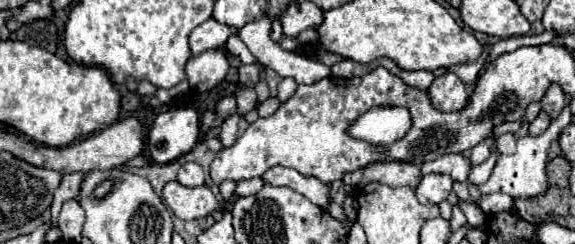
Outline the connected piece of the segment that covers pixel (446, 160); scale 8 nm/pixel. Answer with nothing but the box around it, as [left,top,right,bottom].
[421,154,471,182]

